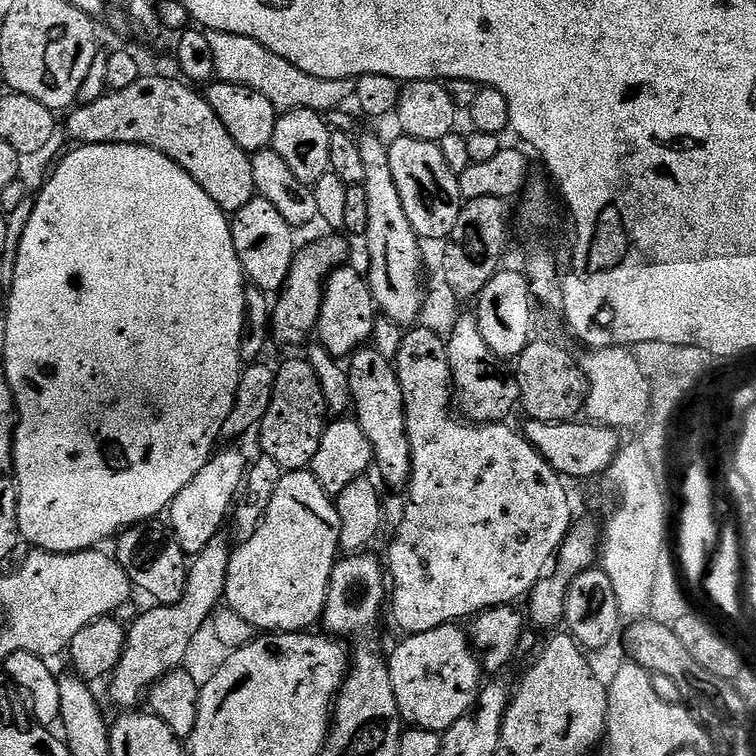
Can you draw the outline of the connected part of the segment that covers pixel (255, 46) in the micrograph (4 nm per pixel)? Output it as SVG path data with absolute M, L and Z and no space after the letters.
M208 32L210 50L214 50L214 66L216 76L225 84L240 84L244 88L258 90L258 94L266 94L270 102L280 112L289 112L295 108L309 108L321 114L339 109L356 95L356 80L327 80L314 78L298 66L286 62L286 58L278 58L266 46L262 46L254 38L246 38L238 34L225 32Z

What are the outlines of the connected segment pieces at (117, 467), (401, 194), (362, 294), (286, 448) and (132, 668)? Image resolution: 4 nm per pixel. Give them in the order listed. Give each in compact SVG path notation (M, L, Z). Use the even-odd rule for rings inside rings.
M86 144L86 145L83 145L83 146L76 146L76 147L73 147L73 149L74 149L74 150L73 150L73 152L72 152L72 153L70 153L70 154L69 154L69 156L68 156L68 157L66 157L66 158L65 158L65 160L64 160L64 161L62 161L62 162L61 162L61 164L60 164L60 165L58 165L58 166L57 166L57 168L56 168L56 169L54 169L54 170L53 170L53 172L52 172L52 177L50 177L50 178L49 178L49 180L48 180L48 181L46 181L46 182L45 182L45 184L44 184L44 189L42 189L42 190L41 190L41 192L40 192L40 197L38 197L38 198L37 198L37 200L36 200L36 205L34 205L34 206L33 206L33 208L32 208L32 213L30 213L30 214L29 214L29 216L28 216L28 221L26 221L26 222L25 222L25 224L24 224L24 233L22 233L22 234L21 234L21 236L20 236L20 245L18 245L18 246L17 246L17 248L16 248L16 269L14 269L14 270L13 270L13 272L12 272L12 284L11 284L11 283L10 283L10 287L9 287L9 288L8 288L8 307L7 307L7 309L6 309L6 311L5 311L5 312L4 312L4 313L3 313L3 316L4 316L4 315L5 315L5 316L4 316L4 360L2 360L2 366L3 366L3 368L4 368L4 369L5 369L5 370L6 370L6 378L7 378L7 379L8 379L8 381L9 381L9 382L10 382L10 390L11 390L11 391L12 391L12 393L13 393L13 394L14 394L14 398L15 398L15 399L16 399L16 414L17 414L17 417L18 417L18 419L17 419L17 421L16 421L16 431L15 431L15 433L14 433L14 439L13 439L13 441L12 441L12 455L11 455L11 457L10 457L10 463L12 463L12 464L13 464L13 466L14 466L14 467L16 467L16 476L15 476L15 472L14 472L14 487L15 487L15 490L16 490L16 527L17 527L17 529L18 529L18 532L19 532L19 535L20 535L20 536L21 536L21 537L23 537L23 539L24 539L24 536L25 536L25 538L26 538L26 539L28 539L28 540L29 540L29 542L30 542L30 543L32 543L32 545L31 545L31 547L32 547L32 548L33 548L33 549L36 549L36 550L39 550L39 551L41 551L41 552L54 552L54 553L57 553L57 554L59 554L59 553L62 553L62 552L86 552L86 551L89 551L89 550L92 550L92 549L95 549L95 548L96 548L96 547L97 547L97 546L100 546L100 545L103 545L103 544L100 544L100 543L102 543L102 542L103 542L103 540L108 540L108 539L110 539L110 538L111 538L111 536L112 536L112 538L111 538L111 540L112 540L112 539L113 539L113 538L116 538L116 537L119 537L119 535L120 535L120 533L121 533L121 532L123 532L123 531L124 531L124 529L125 529L125 528L135 528L135 527L137 527L137 526L144 526L144 525L147 525L147 524L148 524L148 523L149 523L149 522L152 522L152 521L155 521L155 520L152 520L152 519L154 519L154 518L155 518L155 516L156 516L156 515L158 515L158 514L159 514L159 512L162 512L162 514L164 514L164 513L167 513L167 512L168 512L168 511L169 511L169 508L170 508L170 506L171 506L171 502L172 502L172 499L173 499L173 498L175 498L175 496L176 496L176 495L178 495L178 493L179 493L179 492L180 492L180 491L181 491L181 490L183 490L183 487L184 487L184 486L186 486L186 484L187 484L187 483L188 483L188 482L190 482L190 480L191 480L191 479L192 479L192 478L194 478L194 476L195 476L195 475L196 475L196 474L198 474L198 473L199 473L199 471L200 471L200 470L202 470L202 468L203 468L203 467L204 467L204 466L206 466L206 464L207 464L207 462L208 462L208 460L209 460L209 459L211 459L211 458L212 458L212 457L213 457L213 455L214 455L214 453L215 453L215 452L216 452L216 451L217 451L217 448L218 448L218 441L219 441L219 440L220 440L220 439L221 439L221 432L222 432L222 430L223 430L223 426L224 426L224 425L225 425L225 423L226 423L226 418L228 418L228 417L230 417L230 412L231 412L231 411L232 411L232 410L234 410L234 406L235 406L235 396L236 396L236 395L237 395L237 394L238 394L238 388L239 388L239 382L240 382L240 375L241 375L241 373L242 373L242 361L241 361L241 358L240 358L240 343L241 343L241 342L242 342L242 326L243 326L243 325L244 325L244 293L245 293L245 291L246 291L246 277L245 277L245 274L244 274L244 267L243 267L243 266L242 266L242 262L241 262L241 261L240 261L240 259L239 259L239 258L238 258L238 250L234 250L234 238L233 238L233 237L232 237L232 226L231 226L231 223L230 223L230 216L229 216L229 213L227 213L227 212L223 212L223 210L221 210L221 208L220 208L220 207L219 207L219 206L218 206L218 202L214 202L214 198L210 198L210 194L206 194L206 190L202 190L202 186L201 186L201 185L200 185L200 183L198 183L198 181L196 181L196 180L195 180L195 178L193 178L193 177L192 177L192 176L191 176L191 174L190 174L190 173L188 173L188 172L187 172L187 171L186 171L186 170L182 170L182 166L181 166L181 165L180 165L180 164L175 164L175 162L173 162L173 161L172 161L172 160L171 160L171 159L170 159L170 158L166 158L166 154L162 154L162 153L161 153L161 152L159 152L159 151L158 151L158 150L154 150L154 149L153 149L153 148L147 148L147 147L146 147L146 146L142 146L142 145L141 145L141 144Z
M403 134L397 135L393 144L387 145L390 158L390 174L394 174L394 186L398 186L398 198L402 198L402 210L410 218L416 235L421 241L447 241L458 223L458 214L466 203L460 192L460 177L442 158L439 143L431 140L415 140Z
M353 266L334 268L324 286L318 325L319 343L334 357L351 357L353 352L365 347L373 339L377 319L378 305L372 297L372 285L367 275Z
M308 359L288 360L281 367L277 367L275 371L276 381L274 382L273 400L270 402L269 410L267 410L258 427L260 444L264 447L261 449L263 455L274 458L274 462L278 462L278 466L282 470L299 472L311 465L314 454L322 442L322 434L326 427L324 416L327 417L329 415L326 398L322 394L322 386L318 382L318 374L314 374Z
M220 534L215 536L191 561L185 590L178 603L168 607L152 606L149 612L141 611L131 621L124 638L124 653L110 677L112 685L108 688L109 698L120 710L135 709L139 705L136 703L139 700L141 703L152 685L158 683L167 672L177 671L181 667L190 638L221 607L228 563L233 553L233 549L228 548L229 541L223 538Z

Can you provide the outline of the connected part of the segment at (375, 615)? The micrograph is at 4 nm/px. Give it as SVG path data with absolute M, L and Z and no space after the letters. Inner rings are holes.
M352 554L337 559L332 568L328 593L324 603L322 617L323 631L333 637L360 636L367 628L376 624L380 616L380 607L386 604L386 572L374 557L369 554ZM385 580L385 584L384 584Z

